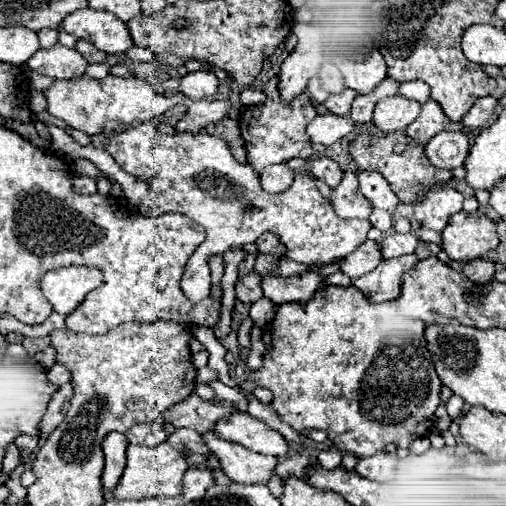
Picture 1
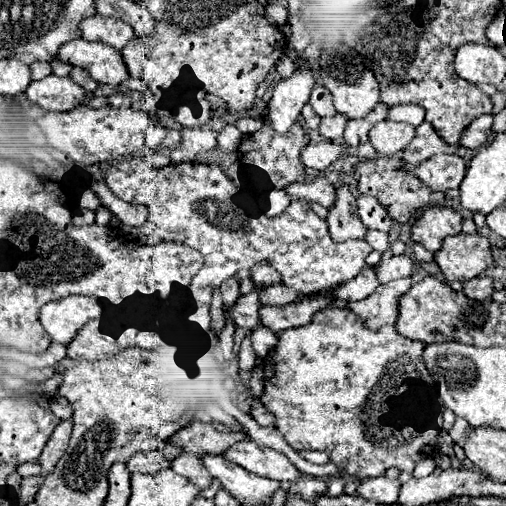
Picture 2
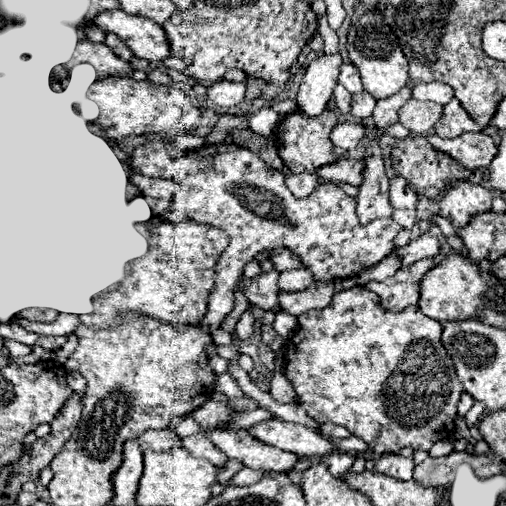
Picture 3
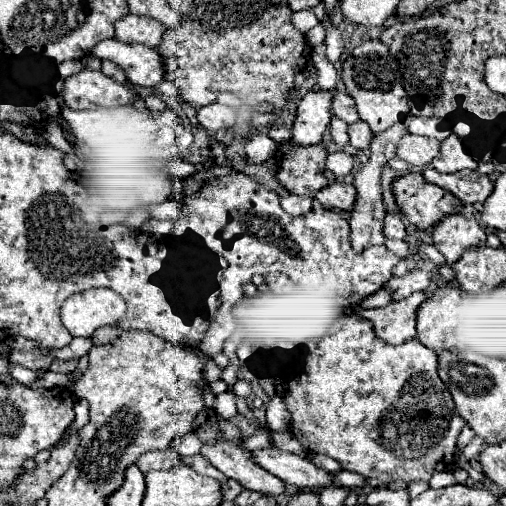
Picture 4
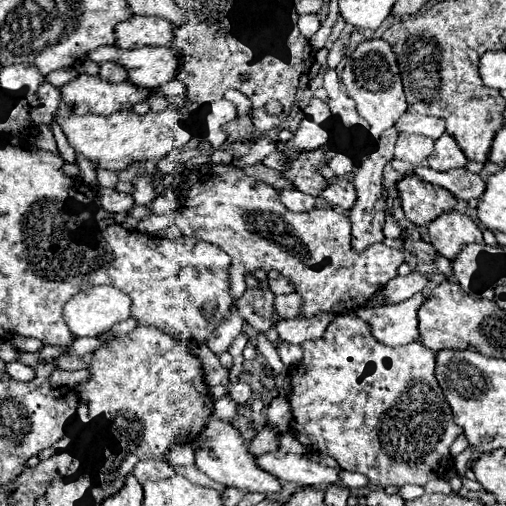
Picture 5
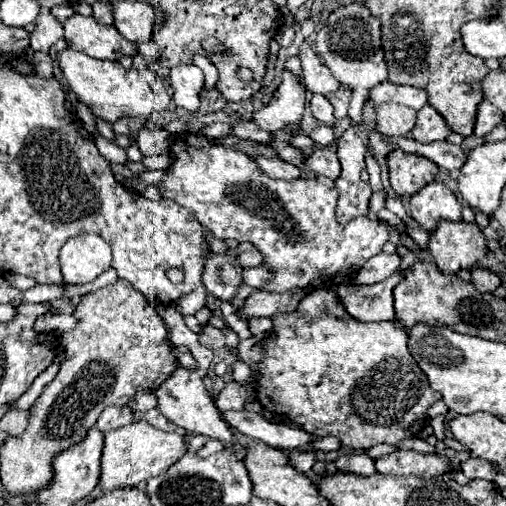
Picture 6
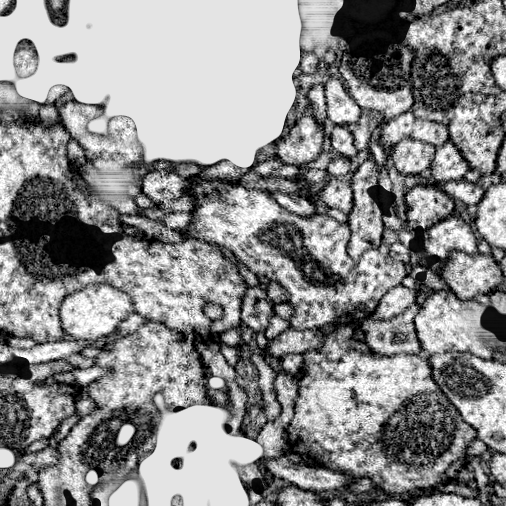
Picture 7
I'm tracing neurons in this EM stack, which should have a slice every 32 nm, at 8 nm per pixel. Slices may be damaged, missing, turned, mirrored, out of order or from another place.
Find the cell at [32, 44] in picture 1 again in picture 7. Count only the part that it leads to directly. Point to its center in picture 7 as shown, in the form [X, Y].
[23, 66]

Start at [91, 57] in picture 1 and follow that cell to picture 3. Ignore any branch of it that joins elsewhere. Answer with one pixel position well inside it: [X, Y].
[122, 51]

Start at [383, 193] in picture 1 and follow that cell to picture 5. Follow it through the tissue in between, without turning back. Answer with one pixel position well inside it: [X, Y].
[393, 228]

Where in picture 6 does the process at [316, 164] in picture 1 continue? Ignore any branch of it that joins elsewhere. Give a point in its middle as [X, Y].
[325, 161]

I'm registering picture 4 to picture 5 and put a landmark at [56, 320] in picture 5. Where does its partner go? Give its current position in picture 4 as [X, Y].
[55, 319]

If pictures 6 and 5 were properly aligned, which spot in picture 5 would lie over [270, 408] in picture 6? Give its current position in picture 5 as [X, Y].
[307, 446]

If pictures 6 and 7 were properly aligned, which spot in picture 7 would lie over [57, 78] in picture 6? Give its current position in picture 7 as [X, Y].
[60, 132]

